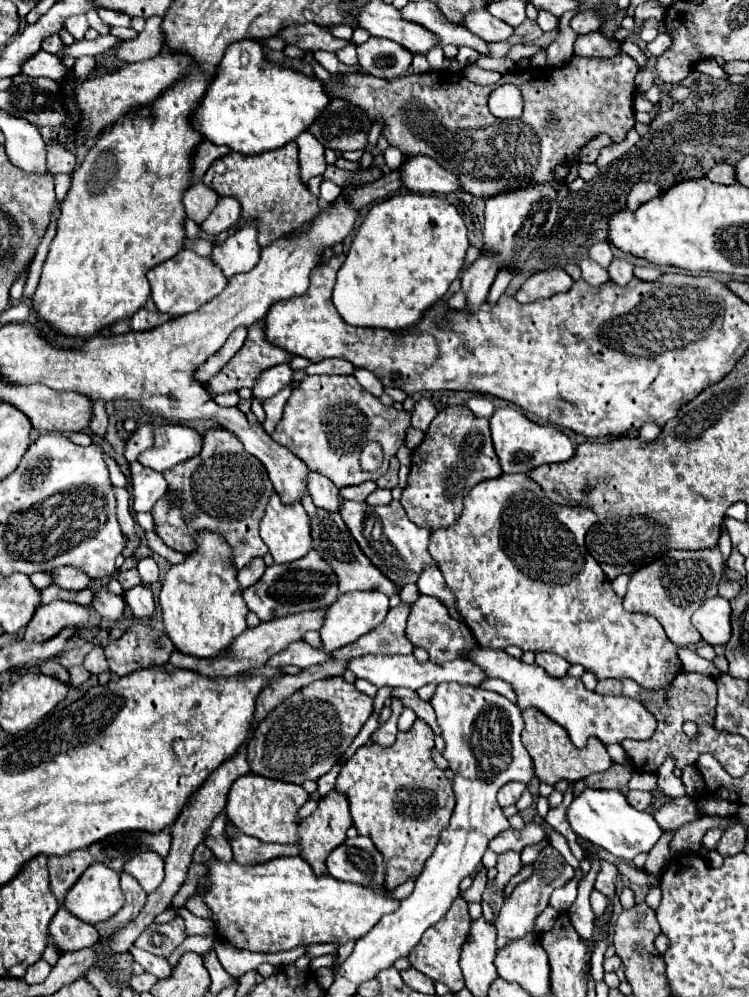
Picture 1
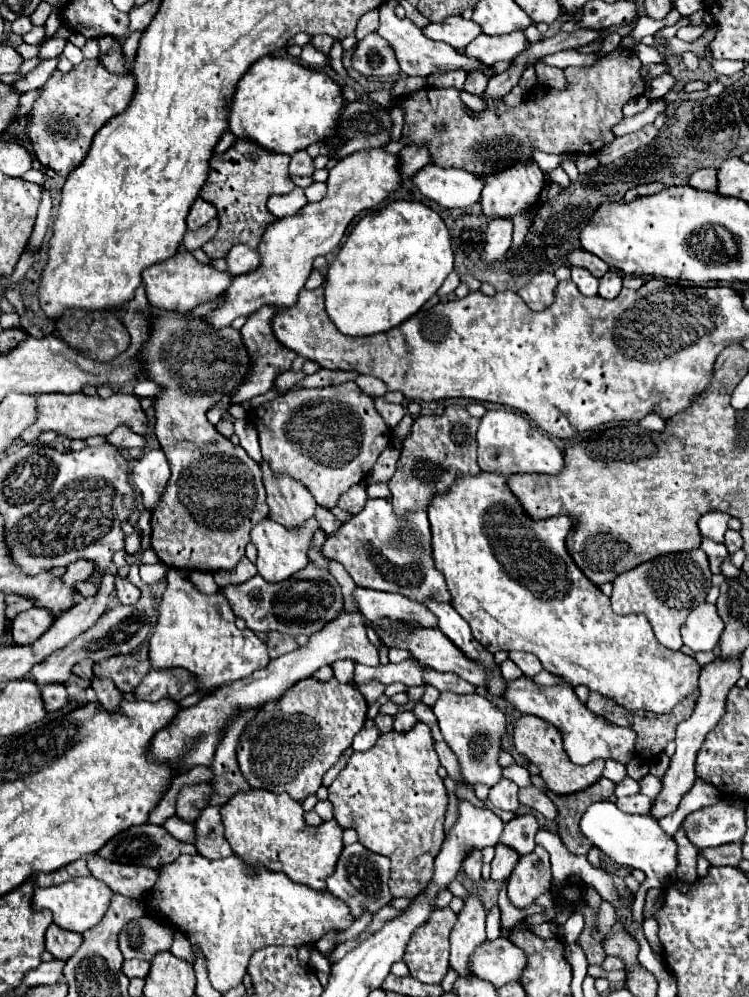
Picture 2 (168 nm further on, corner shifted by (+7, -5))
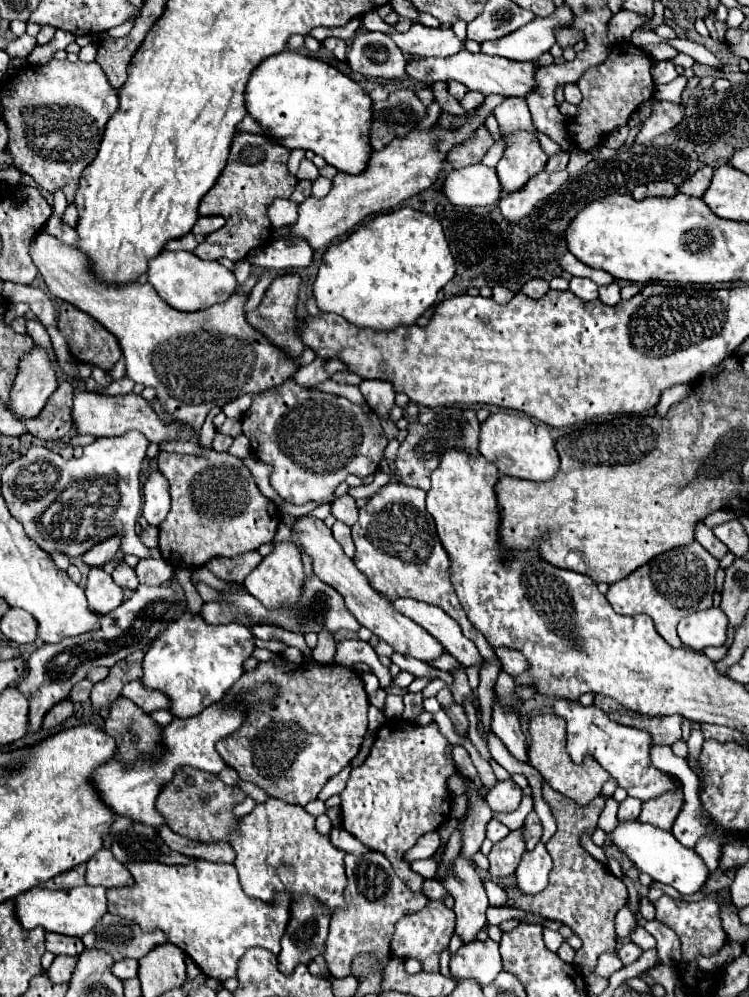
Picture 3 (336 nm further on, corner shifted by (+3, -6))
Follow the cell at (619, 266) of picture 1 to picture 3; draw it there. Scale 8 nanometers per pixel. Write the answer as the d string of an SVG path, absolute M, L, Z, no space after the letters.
M614 281L610 285L600 287L600 301L606 305L614 305L620 301L620 285Z

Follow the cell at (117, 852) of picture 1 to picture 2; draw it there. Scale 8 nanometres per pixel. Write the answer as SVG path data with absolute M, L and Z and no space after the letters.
M140 824L140 826L132 826L130 830L124 830L122 834L116 834L110 842L106 842L106 846L102 846L102 850L98 850L98 856L120 864L142 864L152 870L158 870L160 866L174 862L180 854L194 854L194 852L196 850L192 844L178 842L162 826Z

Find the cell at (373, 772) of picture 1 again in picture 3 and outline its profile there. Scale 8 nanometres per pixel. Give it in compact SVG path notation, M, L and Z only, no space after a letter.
M406 719L386 721L376 733L370 755L360 767L352 769L340 793L342 827L368 849L384 853L394 865L396 875L414 893L422 891L422 885L418 885L418 873L404 861L404 853L412 849L424 833L436 831L450 813L446 779L454 773L454 765L444 755L446 745L448 741L440 735L436 723L422 727Z

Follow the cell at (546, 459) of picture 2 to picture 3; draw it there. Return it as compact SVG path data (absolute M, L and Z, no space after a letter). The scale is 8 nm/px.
M494 413L482 423L480 431L480 455L494 463L500 475L530 479L530 481L550 481L556 477L560 467L560 457L544 425L530 421L528 417L518 417L512 413Z

